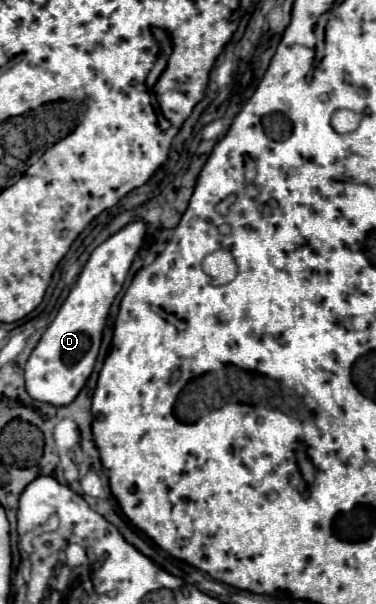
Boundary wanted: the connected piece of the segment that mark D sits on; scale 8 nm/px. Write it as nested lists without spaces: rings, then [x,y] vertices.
[[[132,221],[90,253],[90,259],[86,261],[78,281],[70,289],[70,295],[62,303],[52,325],[44,331],[42,339],[38,341],[36,349],[32,351],[24,367],[26,391],[30,393],[32,399],[58,407],[68,405],[86,385],[98,357],[102,329],[110,305],[126,281],[128,269],[144,243],[144,235],[146,235],[146,223]]]

